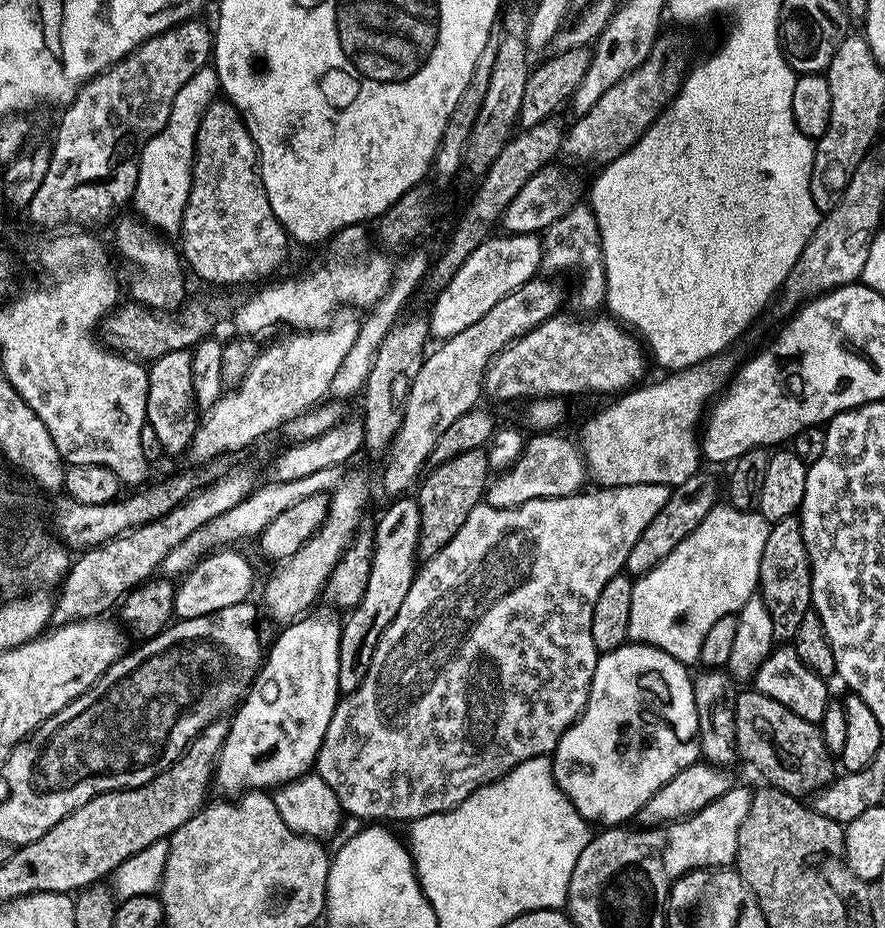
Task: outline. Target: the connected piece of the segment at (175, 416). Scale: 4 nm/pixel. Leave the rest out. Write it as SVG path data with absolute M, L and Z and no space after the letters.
M174 350L170 354L162 354L162 358L151 361L148 368L148 393L146 394L146 423L154 426L154 434L158 434L158 442L162 442L165 453L189 451L198 423L198 409L194 398L194 374L190 371L192 354L188 350Z

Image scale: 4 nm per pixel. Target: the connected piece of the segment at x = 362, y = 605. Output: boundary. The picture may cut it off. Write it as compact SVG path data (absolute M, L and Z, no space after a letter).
M396 498L380 516L374 527L370 578L356 607L343 617L338 646L338 686L347 694L362 686L366 670L370 670L370 658L378 646L378 638L394 622L394 614L406 602L412 579L418 571L418 542L420 541L420 508L415 499Z

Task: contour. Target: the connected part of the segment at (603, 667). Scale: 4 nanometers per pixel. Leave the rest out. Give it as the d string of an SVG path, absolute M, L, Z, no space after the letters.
M629 642L618 650L603 653L596 661L594 678L590 682L590 694L588 704L584 707L584 713L564 731L562 738L556 744L556 749L550 753L550 759L554 770L554 782L558 782L562 794L566 794L566 798L570 800L574 810L578 810L578 814L582 814L584 820L596 826L620 826L631 821L640 811L641 806L659 788L666 786L666 782L670 782L670 778L674 778L674 774L678 774L678 770L686 770L686 766L695 764L701 759L698 710L694 706L694 690L689 669L682 662L670 658L670 654L657 648L651 648L648 644Z

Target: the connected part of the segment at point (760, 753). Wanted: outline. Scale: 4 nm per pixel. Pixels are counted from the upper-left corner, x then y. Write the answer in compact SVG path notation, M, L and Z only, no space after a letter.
M755 690L737 695L732 709L739 759L757 768L771 787L797 798L808 798L834 779L834 756L828 751L817 725L798 718L782 702L774 702L774 698L766 698L766 694Z

